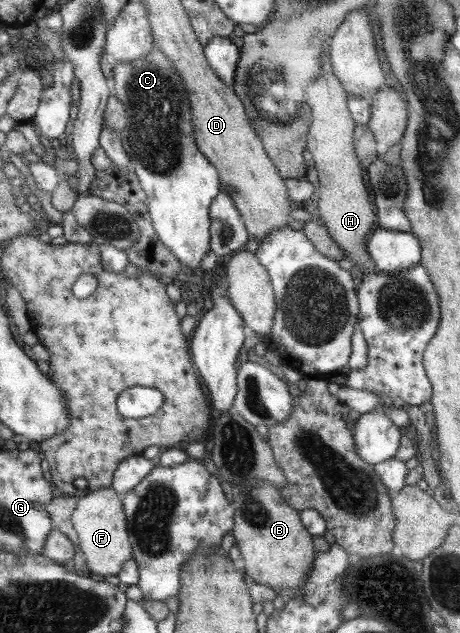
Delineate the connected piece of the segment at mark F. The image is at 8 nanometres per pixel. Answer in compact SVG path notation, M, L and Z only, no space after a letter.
M101 488L84 498L72 514L75 530L79 534L79 547L86 556L88 568L98 575L118 575L123 564L134 557L134 547L131 545L130 525L124 517L122 501L118 493L111 488Z

